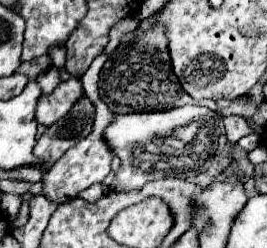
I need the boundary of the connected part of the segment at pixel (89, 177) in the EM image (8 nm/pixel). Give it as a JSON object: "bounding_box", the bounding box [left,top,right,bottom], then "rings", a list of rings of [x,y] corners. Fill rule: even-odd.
{"bounding_box":[41,55,113,203],"rings":[[[98,55],[95,57],[95,61],[91,63],[91,67],[87,69],[87,73],[81,77],[81,83],[83,83],[83,91],[87,91],[87,97],[95,103],[95,125],[93,125],[93,131],[83,139],[79,141],[73,149],[69,149],[51,169],[45,171],[41,183],[43,183],[43,189],[41,189],[41,195],[45,195],[49,201],[53,203],[67,203],[71,199],[75,199],[83,189],[91,187],[93,183],[99,183],[103,181],[109,171],[111,171],[111,159],[113,159],[113,153],[109,151],[109,145],[103,141],[103,131],[105,127],[109,125],[109,121],[113,119],[113,113],[109,111],[109,107],[99,99],[98,81],[99,74],[103,68],[105,61],[109,59],[111,55]]]}

